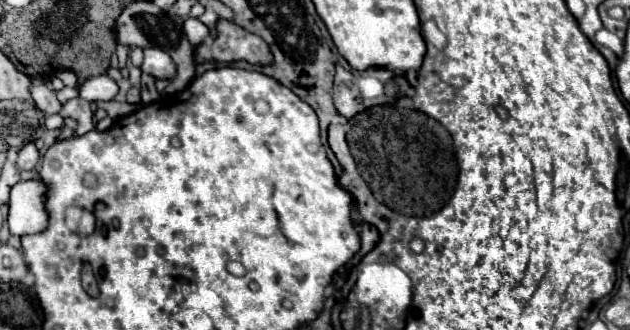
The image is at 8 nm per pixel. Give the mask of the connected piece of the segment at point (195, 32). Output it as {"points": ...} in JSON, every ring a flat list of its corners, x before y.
{"points":[[191,17,185,21,185,33,191,39,191,47,197,49,209,37,209,27,205,23,201,23,199,19]]}

